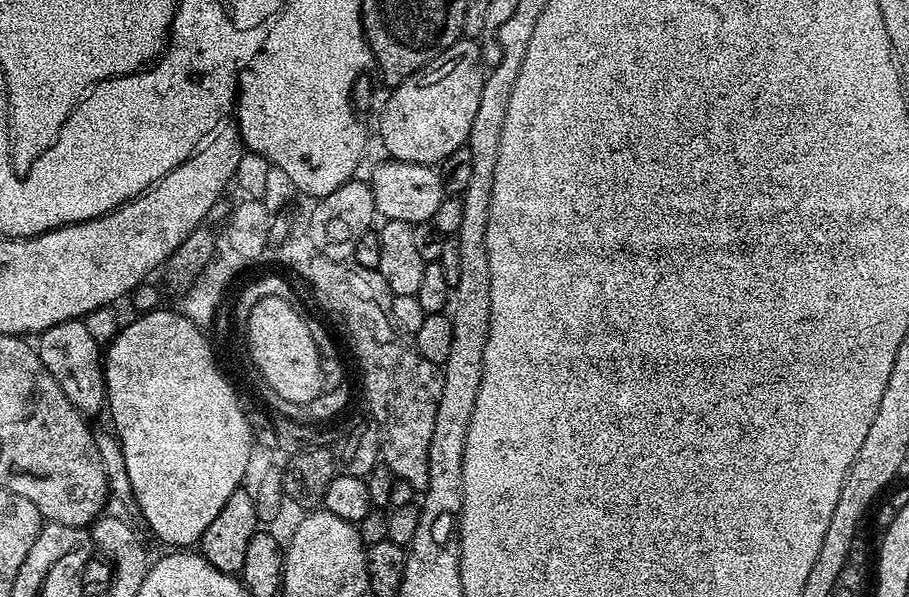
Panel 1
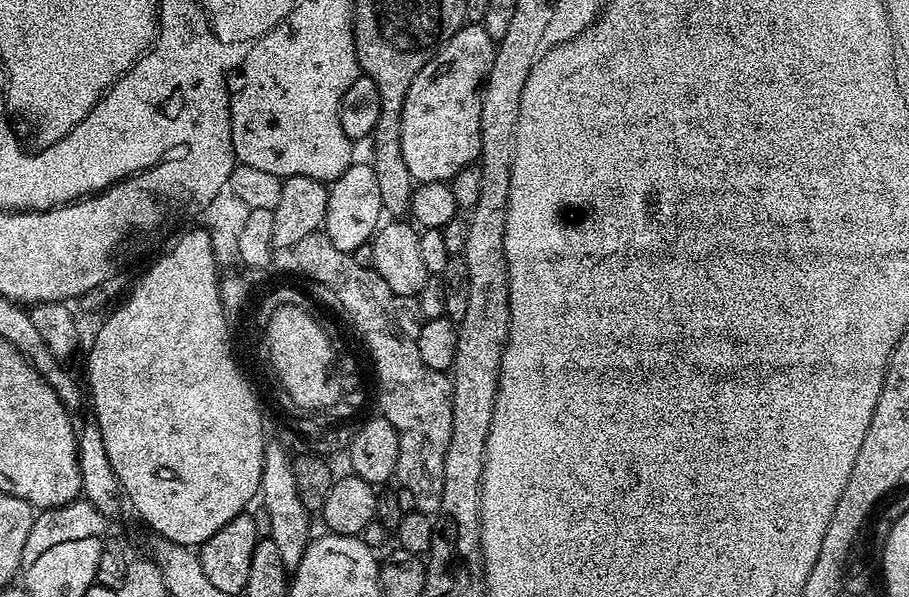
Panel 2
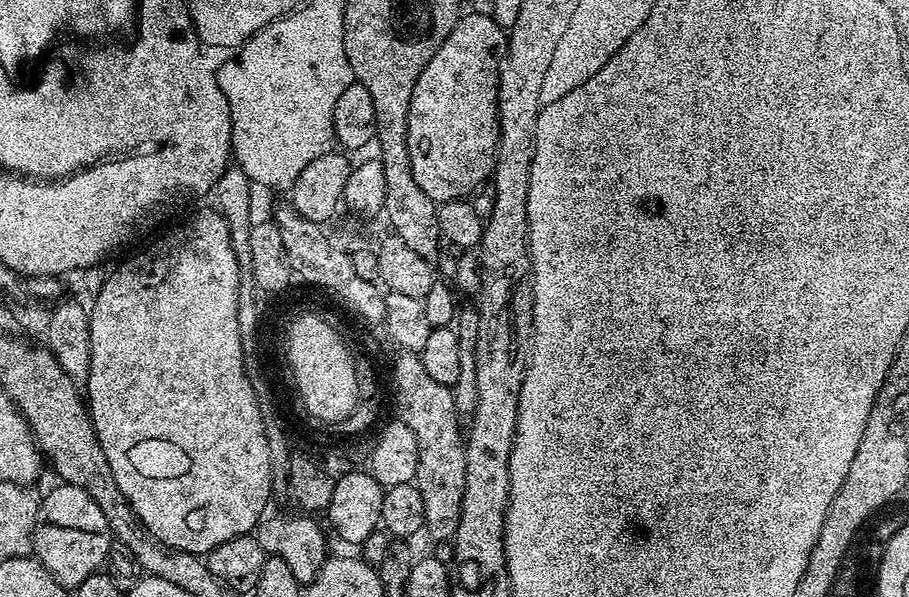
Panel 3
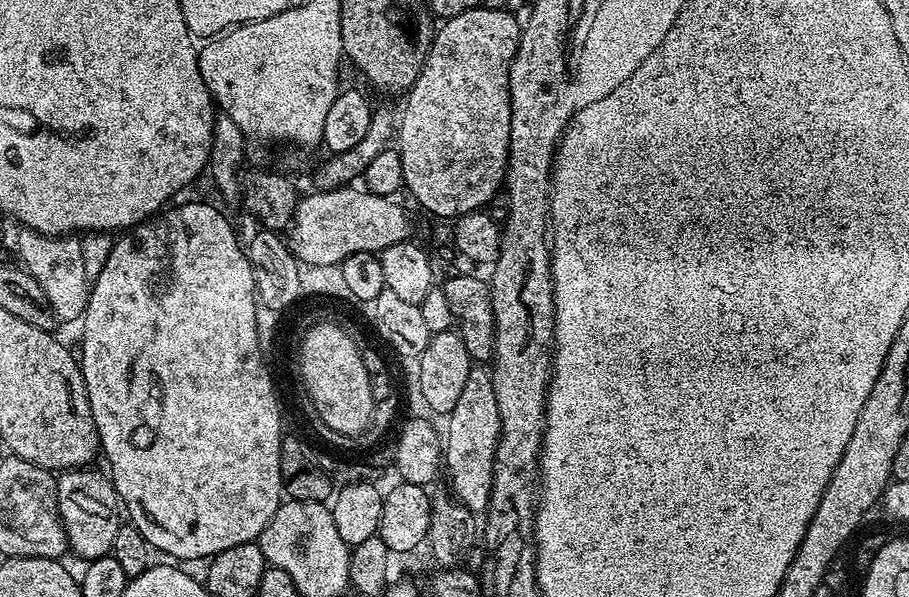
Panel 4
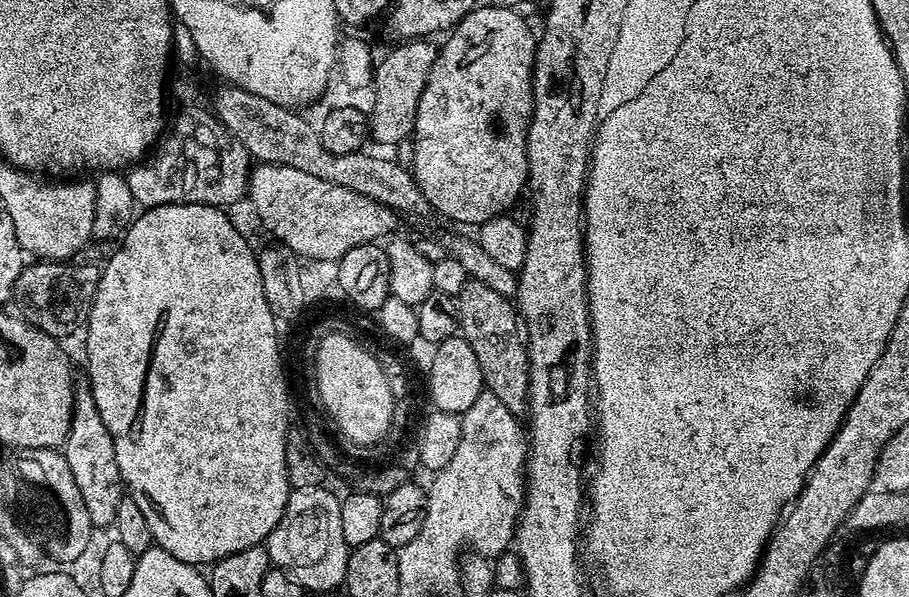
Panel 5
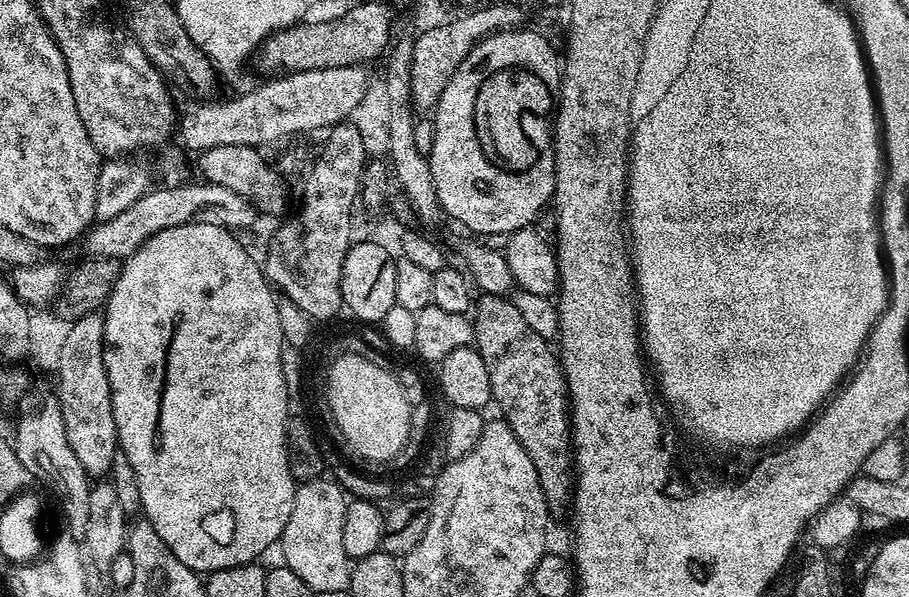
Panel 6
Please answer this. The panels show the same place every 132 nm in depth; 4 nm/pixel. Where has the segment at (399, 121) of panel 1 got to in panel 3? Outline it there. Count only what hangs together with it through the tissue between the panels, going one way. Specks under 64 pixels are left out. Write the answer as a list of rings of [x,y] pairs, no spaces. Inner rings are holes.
[[[469,11],[467,14],[461,15],[458,23],[454,26],[454,30],[450,30],[450,34],[446,38],[446,42],[442,42],[442,46],[438,46],[438,50],[434,54],[434,58],[430,58],[430,62],[426,62],[426,66],[422,70],[422,74],[418,74],[418,82],[414,86],[414,98],[410,98],[410,118],[408,119],[408,153],[410,154],[410,170],[414,174],[414,182],[418,182],[418,186],[422,186],[422,190],[426,190],[426,194],[431,200],[443,202],[446,200],[462,200],[471,197],[472,193],[485,183],[496,171],[496,147],[500,141],[500,115],[498,114],[498,78],[500,77],[500,64],[504,61],[504,56],[508,52],[508,32],[502,26],[498,26],[498,22],[494,22],[492,16],[483,16],[482,14],[474,14]]]

